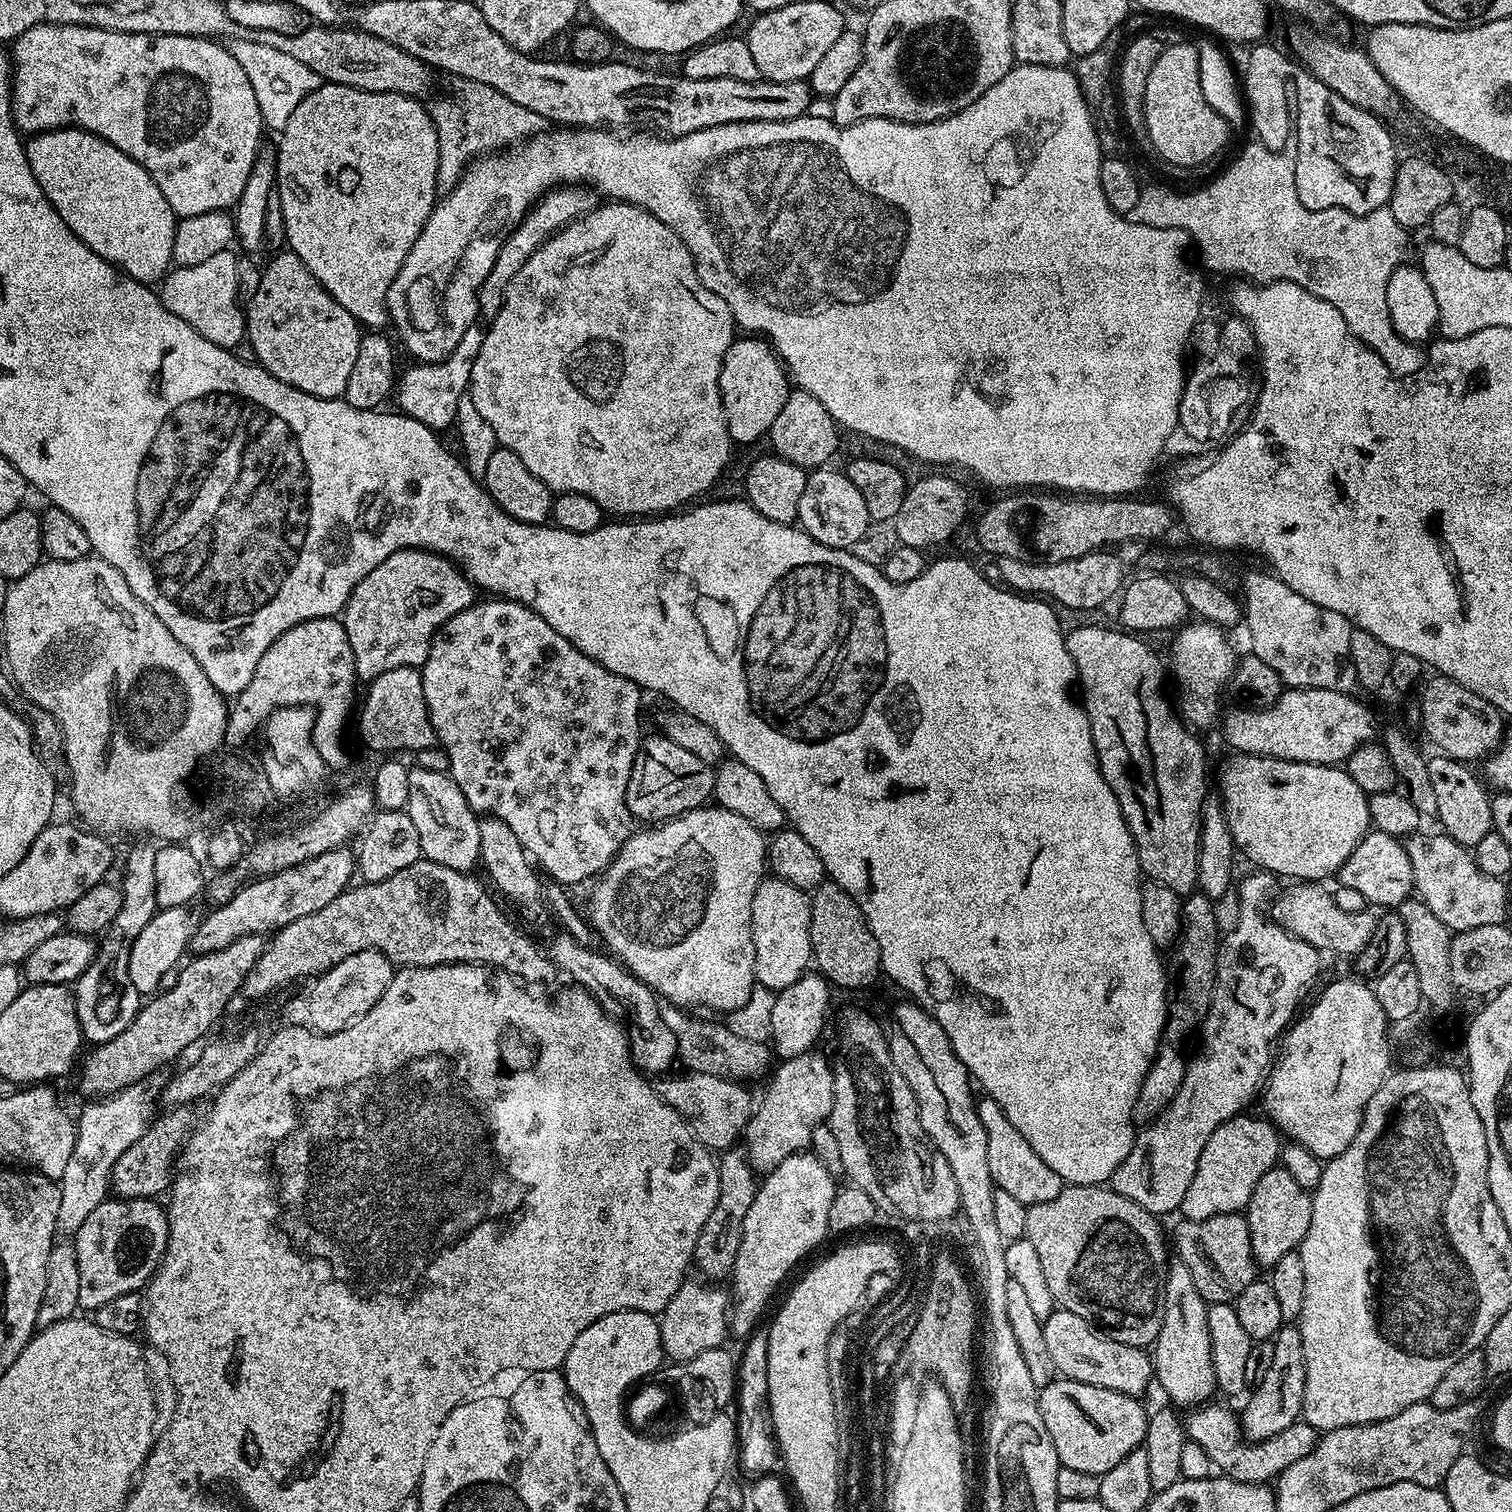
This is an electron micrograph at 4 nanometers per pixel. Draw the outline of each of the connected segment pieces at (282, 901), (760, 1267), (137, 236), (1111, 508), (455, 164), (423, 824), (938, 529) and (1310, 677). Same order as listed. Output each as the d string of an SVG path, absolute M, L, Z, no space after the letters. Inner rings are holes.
M348 846L335 848L272 876L249 880L234 894L234 898L213 907L213 912L199 921L196 933L192 935L191 951L196 954L217 952L243 936L275 934L290 922L306 918L306 914L314 914L314 910L322 910L322 906L334 902L334 898L353 883L358 860L350 849Z
M812 1150L794 1153L759 1181L746 1222L742 1222L742 1242L730 1277L730 1332L733 1337L746 1338L757 1328L768 1299L787 1278L788 1271L829 1235L830 1202L834 1202L837 1191L837 1177L828 1173Z
M55 128L49 132L37 132L25 143L24 153L38 186L42 186L46 198L54 210L58 210L62 222L66 222L72 233L86 242L94 254L130 278L141 280L143 284L152 286L163 281L173 267L174 230L178 217L170 202L162 198L162 190L158 190L154 178L150 178L145 168L138 166L134 158L122 154L118 146L81 128Z
M1008 494L1005 495L1008 496L1005 498L1005 500L1000 500L997 502L997 504L992 504L989 506L988 509L985 510L984 513L980 516L980 521L976 524L976 540L978 543L981 544L982 547L985 548L986 551L989 552L990 555L992 555L992 558L999 558L1002 556L1009 556L1010 558L1018 558L1019 560L1038 560L1041 564L1053 564L1054 562L1066 562L1070 558L1082 558L1086 554L1090 554L1091 552L1099 552L1101 550L1107 549L1109 546L1116 546L1112 544L1128 544L1131 542L1131 540L1148 540L1144 542L1160 542L1163 540L1160 540L1163 538L1164 535L1167 534L1168 531L1172 528L1172 520L1174 524L1174 512L1171 507L1167 503L1166 505L1163 504L1160 500L1136 500L1140 498L1073 498L1071 495L1068 494Z
M460 80L458 86L460 89L453 100L440 100L430 108L440 151L436 175L436 190L440 196L454 190L464 169L473 160L539 136L546 128L542 114L534 114L534 110L526 110L526 106L518 106L518 102L510 102L510 98L498 94L494 86L469 80Z
M413 767L409 774L407 807L408 817L418 829L418 842L423 859L433 860L441 863L442 866L465 873L471 873L472 867L480 864L480 847L478 846L480 820L448 772Z
M948 476L920 480L917 484L913 483L904 494L904 501L894 521L895 539L906 546L929 550L935 544L950 539L959 530L967 512L968 492L958 481L951 480Z
M1266 570L1248 573L1244 592L1244 624L1252 642L1251 653L1278 671L1287 687L1334 690L1348 695L1359 691L1349 654L1353 625L1344 615L1310 602Z

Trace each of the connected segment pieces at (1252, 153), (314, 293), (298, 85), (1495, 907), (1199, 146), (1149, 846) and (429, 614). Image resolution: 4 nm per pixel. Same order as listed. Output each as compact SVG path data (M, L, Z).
M1251 142L1240 152L1240 157L1221 174L1217 180L1209 182L1205 188L1200 188L1197 192L1175 192L1172 188L1163 188L1160 184L1152 184L1141 187L1138 194L1138 203L1134 206L1134 210L1127 212L1127 217L1139 224L1146 226L1158 226L1159 228L1177 228L1183 232L1187 232L1191 243L1200 251L1199 263L1209 268L1212 272L1233 272L1234 275L1240 276L1236 278L1247 278L1249 281L1261 284L1272 284L1275 280L1285 280L1286 282L1294 282L1298 286L1302 286L1310 294L1314 294L1318 298L1322 298L1326 302L1330 302L1334 306L1334 310L1338 310L1338 314L1342 314L1342 318L1346 318L1346 326L1350 326L1350 330L1355 334L1367 348L1372 348L1378 354L1378 358L1382 358L1382 362L1386 362L1386 366L1392 371L1392 375L1397 378L1415 377L1417 373L1423 369L1426 363L1426 352L1423 347L1409 344L1407 340L1394 330L1394 326L1390 322L1390 310L1386 306L1386 282L1390 282L1390 274L1394 274L1394 270L1405 259L1404 251L1408 248L1409 233L1398 222L1398 218L1394 218L1394 214L1387 208L1379 208L1365 216L1355 216L1341 208L1331 208L1330 210L1306 210L1306 206L1302 206L1302 202L1298 202L1298 194L1294 186L1294 170L1296 169L1295 151L1285 150L1280 152L1271 152L1266 146L1259 142Z
M280 250L267 265L263 265L258 290L246 305L246 339L254 346L254 354L261 368L274 378L294 386L320 400L343 397L350 370L358 358L362 335L361 325L346 311L325 288L306 270L306 262L290 250Z
M229 39L226 44L230 54L238 58L242 70L246 70L246 78L250 78L250 87L254 90L254 98L258 98L258 110L264 119L265 129L279 134L284 131L286 122L290 122L290 114L314 90L321 86L321 78L302 62L290 58L290 54L282 54L282 50L274 50L274 46L262 46L262 42Z
M1421 830L1403 841L1410 866L1414 870L1415 895L1426 906L1430 906L1434 918L1442 921L1453 933L1474 930L1474 926L1505 923L1509 919L1505 881L1481 870L1476 864L1475 855L1454 842L1454 838L1436 832Z
M1195 43L1169 44L1158 54L1158 62L1154 62L1150 79L1146 81L1144 117L1147 143L1168 164L1192 168L1214 159L1227 146L1230 127L1202 94L1199 50Z
M1098 625L1074 630L1073 633L1065 635L1066 650L1070 650L1070 658L1076 664L1078 688L1084 691L1082 707L1090 722L1092 741L1094 742L1096 757L1100 763L1100 769L1110 786L1110 790L1114 790L1114 798L1118 798L1118 806L1122 810L1122 818L1134 838L1137 852L1140 853L1140 871L1149 881L1169 887L1179 897L1184 898L1189 894L1195 893L1198 888L1196 879L1198 878L1198 854L1200 853L1200 814L1204 811L1206 803L1204 787L1208 784L1208 760L1204 757L1204 744L1196 737L1199 735L1182 719L1179 711L1174 707L1173 701L1171 704L1164 697L1164 672L1166 676L1166 668L1165 665L1164 668L1160 665L1160 660L1156 657L1155 650L1144 641L1147 639L1141 638L1139 635L1127 630L1121 630L1119 627L1116 628Z
M407 548L390 554L382 566L374 566L350 594L348 604L342 613L346 638L350 638L350 650L354 650L356 675L361 681L370 682L378 674L398 670L398 666L419 669L426 662L428 651L436 631L454 614L477 603L478 592L471 580L452 561L436 552L425 552L423 548Z

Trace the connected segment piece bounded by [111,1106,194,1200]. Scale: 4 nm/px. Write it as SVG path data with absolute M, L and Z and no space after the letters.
M176 1106L161 1120L153 1119L145 1132L114 1163L111 1176L111 1191L117 1197L137 1200L156 1198L159 1192L167 1193L174 1179L174 1165L186 1143L193 1135L192 1111L188 1106Z

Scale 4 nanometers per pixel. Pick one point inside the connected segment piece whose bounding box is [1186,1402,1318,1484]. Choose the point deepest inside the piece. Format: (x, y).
(1218, 1431)

